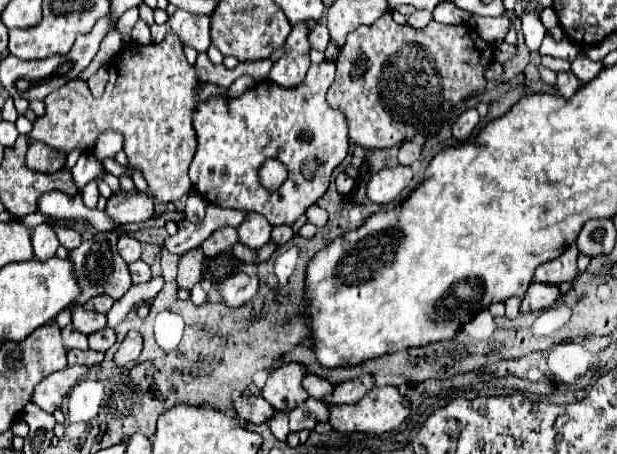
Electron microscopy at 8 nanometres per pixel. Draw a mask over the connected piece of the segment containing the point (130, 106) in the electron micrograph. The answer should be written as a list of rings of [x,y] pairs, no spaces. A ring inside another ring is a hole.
[[[168,32],[160,44],[148,44],[148,46],[130,44],[124,54],[116,56],[110,62],[108,72],[110,72],[110,80],[106,84],[106,92],[100,98],[94,98],[90,94],[88,84],[82,80],[70,80],[68,84],[64,84],[64,88],[52,92],[44,100],[46,114],[42,118],[36,118],[34,130],[28,134],[30,140],[44,142],[54,150],[62,150],[70,154],[76,146],[82,146],[82,152],[92,150],[96,146],[98,134],[106,128],[118,130],[124,134],[124,152],[128,154],[128,164],[144,174],[152,196],[160,202],[174,202],[182,198],[184,194],[188,194],[192,186],[188,178],[188,166],[196,152],[196,134],[192,126],[192,116],[196,108],[202,104],[202,100],[208,100],[210,96],[228,96],[228,90],[212,82],[198,80],[194,66],[190,66],[184,56],[184,44],[174,32]]]

